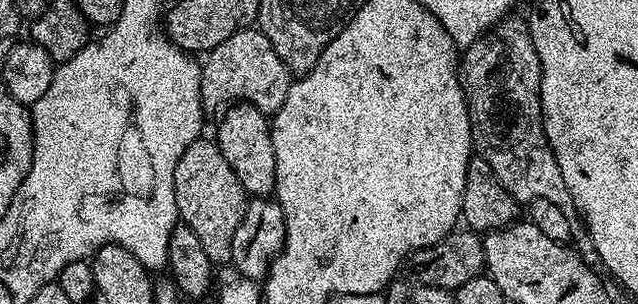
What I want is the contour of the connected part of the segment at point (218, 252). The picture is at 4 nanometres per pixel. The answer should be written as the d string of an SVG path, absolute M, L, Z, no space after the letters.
M200 139L189 143L175 168L173 191L179 221L189 226L197 239L201 239L201 247L205 255L209 255L212 266L226 266L231 259L233 231L237 231L237 223L241 223L245 215L249 194L244 191L237 175L233 175L233 167L225 163L225 155L221 155L214 140Z

